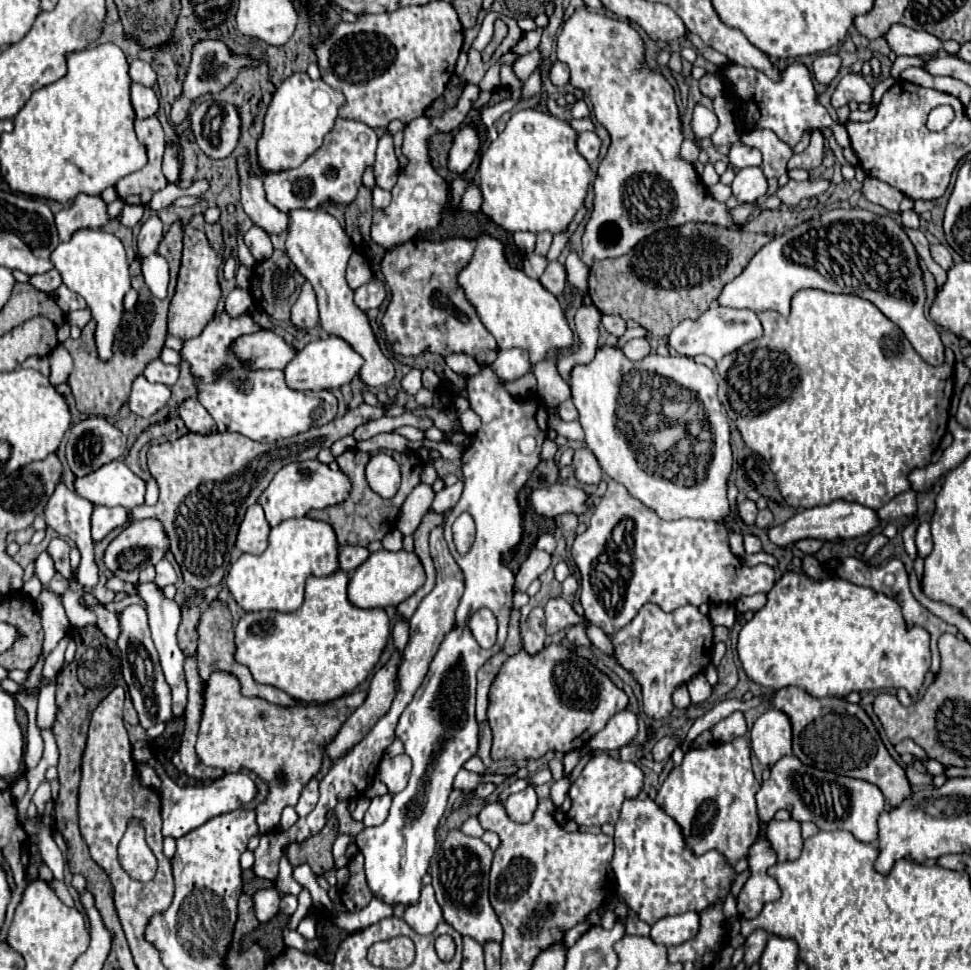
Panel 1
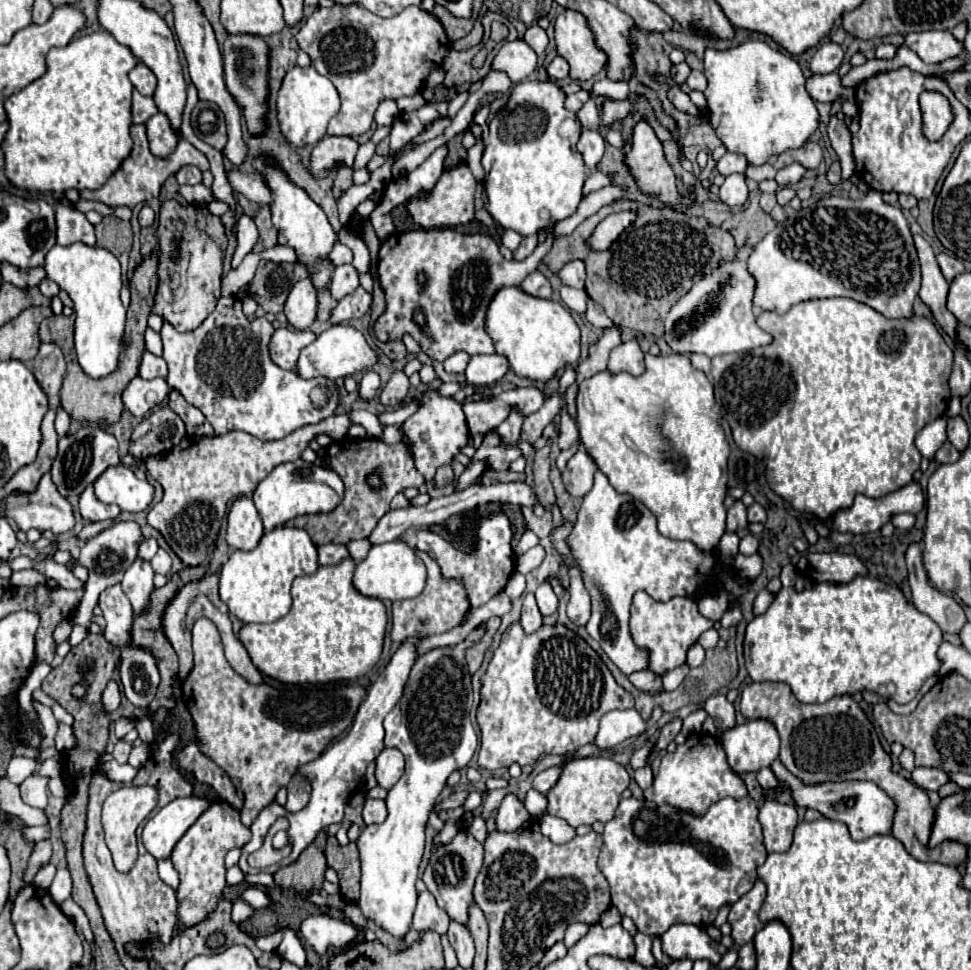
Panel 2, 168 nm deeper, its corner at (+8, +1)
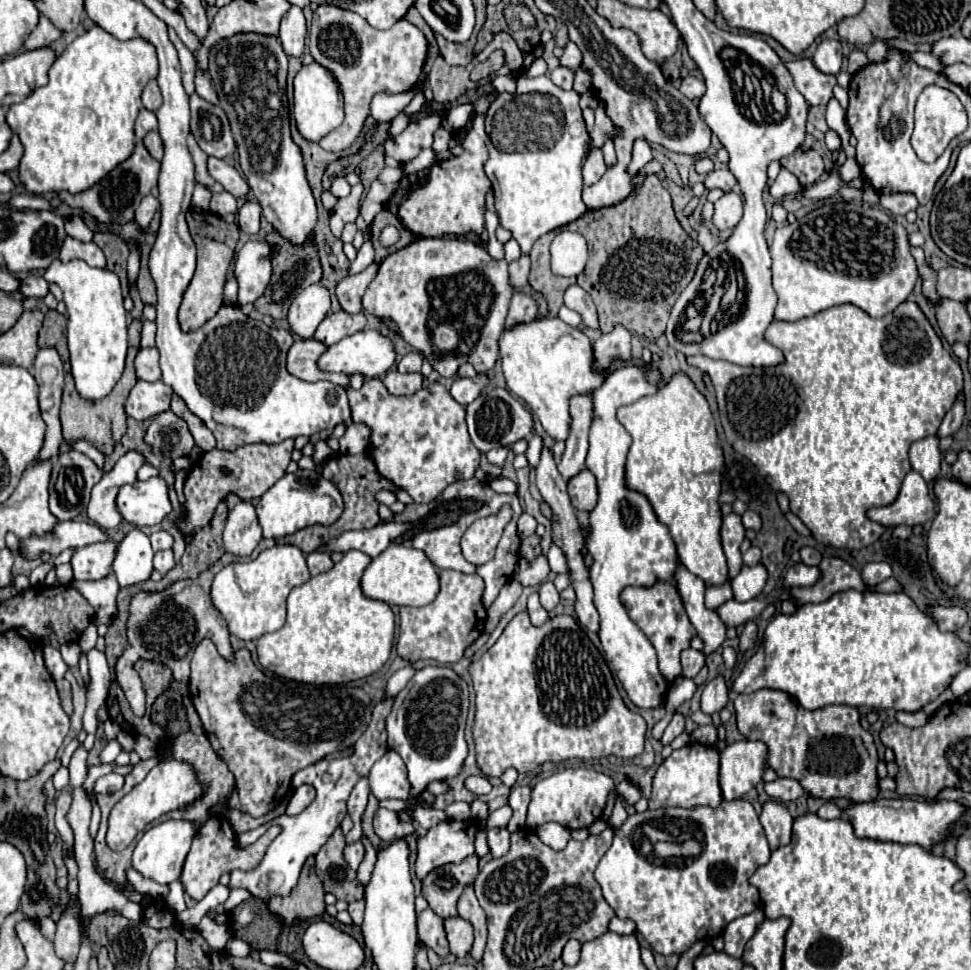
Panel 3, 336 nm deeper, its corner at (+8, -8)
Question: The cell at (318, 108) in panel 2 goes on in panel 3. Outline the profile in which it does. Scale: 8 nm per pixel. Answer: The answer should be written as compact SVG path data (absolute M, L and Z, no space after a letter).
M319 63L303 65L301 71L295 75L293 85L295 85L293 115L297 121L297 129L305 139L319 141L321 137L325 137L329 131L333 131L335 127L339 127L343 123L343 117L345 117L343 95L339 91L339 83L325 67L321 67Z

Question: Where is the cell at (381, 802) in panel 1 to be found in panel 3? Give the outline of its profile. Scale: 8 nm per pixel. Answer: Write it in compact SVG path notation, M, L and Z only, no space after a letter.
M383 807L377 811L377 815L373 819L373 827L375 827L375 833L387 843L393 839L407 837L415 831L413 821L401 821L395 811L387 811Z

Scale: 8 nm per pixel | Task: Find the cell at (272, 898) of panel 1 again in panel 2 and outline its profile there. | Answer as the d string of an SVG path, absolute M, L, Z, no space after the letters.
M237 898L235 904L233 904L233 910L231 910L231 916L233 916L233 922L241 924L241 922L245 922L247 918L251 918L253 912L255 912L255 908L251 908L245 900Z

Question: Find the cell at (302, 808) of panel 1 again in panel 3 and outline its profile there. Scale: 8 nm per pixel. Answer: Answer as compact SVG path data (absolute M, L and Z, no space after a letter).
M301 785L299 789L295 789L291 801L289 801L289 807L287 807L287 813L289 815L297 815L301 813L307 805L311 805L315 801L315 789L311 785Z

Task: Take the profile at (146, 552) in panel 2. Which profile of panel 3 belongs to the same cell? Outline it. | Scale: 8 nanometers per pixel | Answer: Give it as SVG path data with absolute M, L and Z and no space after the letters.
M167 531L151 533L151 547L153 547L153 551L171 549L171 547L173 547L173 535L171 535L171 533L167 533Z

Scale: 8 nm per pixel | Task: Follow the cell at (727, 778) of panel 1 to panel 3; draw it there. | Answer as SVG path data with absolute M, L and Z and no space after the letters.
M689 743L677 751L673 751L655 771L653 789L649 797L649 809L661 807L717 807L721 803L721 787L719 787L719 751L717 747Z

